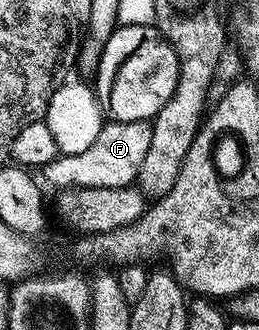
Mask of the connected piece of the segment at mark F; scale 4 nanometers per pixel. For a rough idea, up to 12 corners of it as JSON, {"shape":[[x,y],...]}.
{"shape":[[152,121],[107,122],[58,161],[60,189],[129,188]]}

